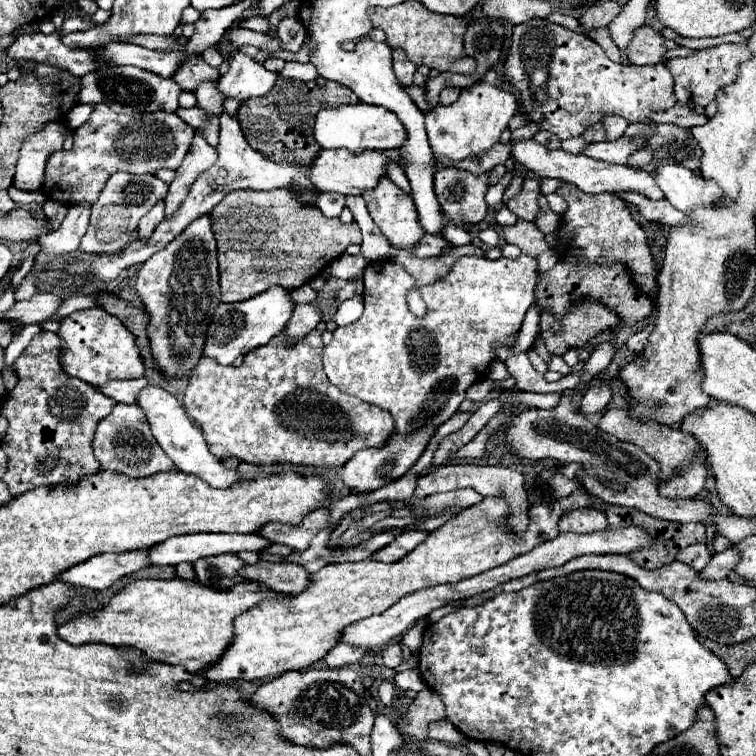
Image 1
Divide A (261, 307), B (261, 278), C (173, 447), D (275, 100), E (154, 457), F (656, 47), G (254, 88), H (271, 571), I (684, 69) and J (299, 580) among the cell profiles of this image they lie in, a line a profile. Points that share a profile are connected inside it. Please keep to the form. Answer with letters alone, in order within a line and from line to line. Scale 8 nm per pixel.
A
B
C
D
E
F
G
H J
I

